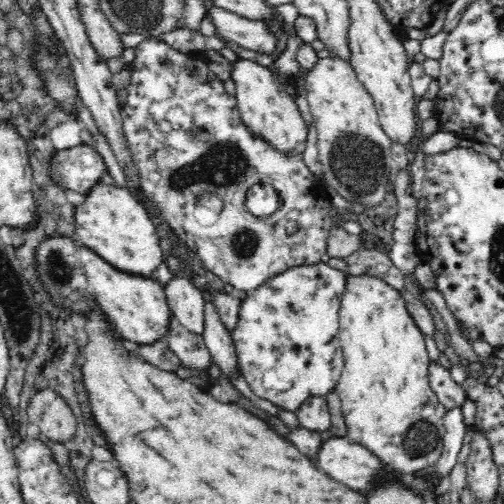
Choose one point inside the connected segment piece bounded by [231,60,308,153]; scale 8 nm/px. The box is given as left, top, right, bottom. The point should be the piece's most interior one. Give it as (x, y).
(262, 102)

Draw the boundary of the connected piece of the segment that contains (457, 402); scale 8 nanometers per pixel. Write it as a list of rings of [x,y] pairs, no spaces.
[[[431,361],[429,364],[429,383],[437,399],[447,411],[461,407],[467,399],[466,391],[461,387],[461,383],[450,377],[450,371],[437,361]]]

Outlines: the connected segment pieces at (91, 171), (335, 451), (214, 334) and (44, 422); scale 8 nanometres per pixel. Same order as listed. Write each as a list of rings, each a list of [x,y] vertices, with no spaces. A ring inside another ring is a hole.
[[[83,143],[53,153],[50,176],[65,192],[85,195],[104,174],[106,163],[94,146]]]
[[[332,437],[327,441],[321,442],[319,447],[317,448],[316,454],[316,465],[322,470],[324,473],[327,473],[334,480],[340,481],[342,484],[348,485],[348,488],[358,489],[363,494],[368,494],[368,486],[369,480],[375,477],[376,473],[383,471],[392,471],[392,473],[396,473],[392,470],[392,468],[387,465],[382,464],[381,460],[376,458],[367,448],[364,448],[360,444],[353,443],[350,439],[346,437]]]
[[[210,301],[205,304],[205,326],[202,335],[213,363],[220,368],[221,374],[232,378],[232,374],[239,370],[235,344],[231,332],[222,325],[216,307]]]
[[[44,388],[44,390],[36,390],[30,398],[26,408],[29,422],[36,424],[40,428],[41,436],[44,439],[51,440],[52,442],[68,442],[74,438],[76,434],[76,418],[73,410],[68,406],[64,397],[54,390]]]

